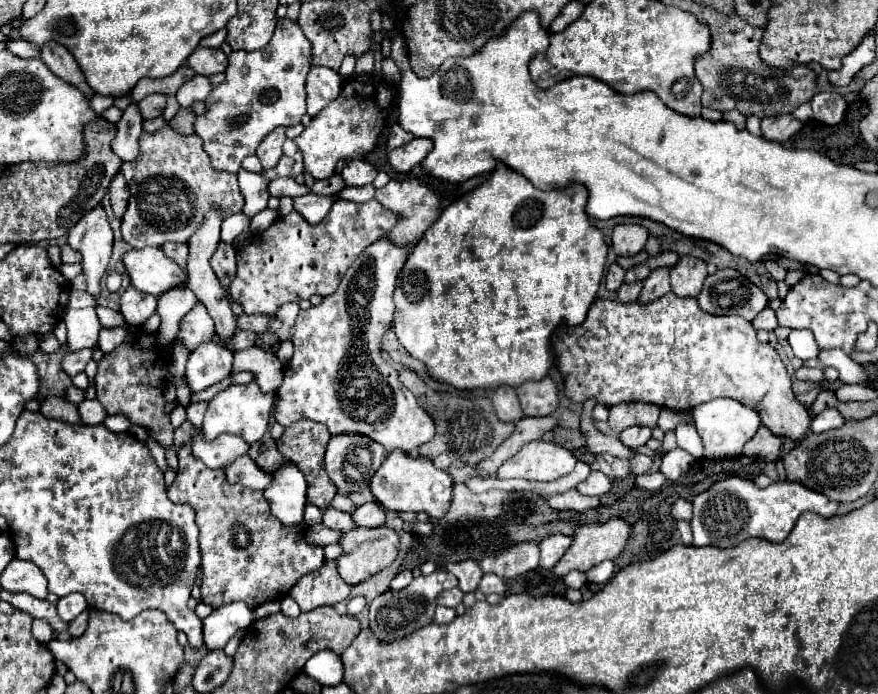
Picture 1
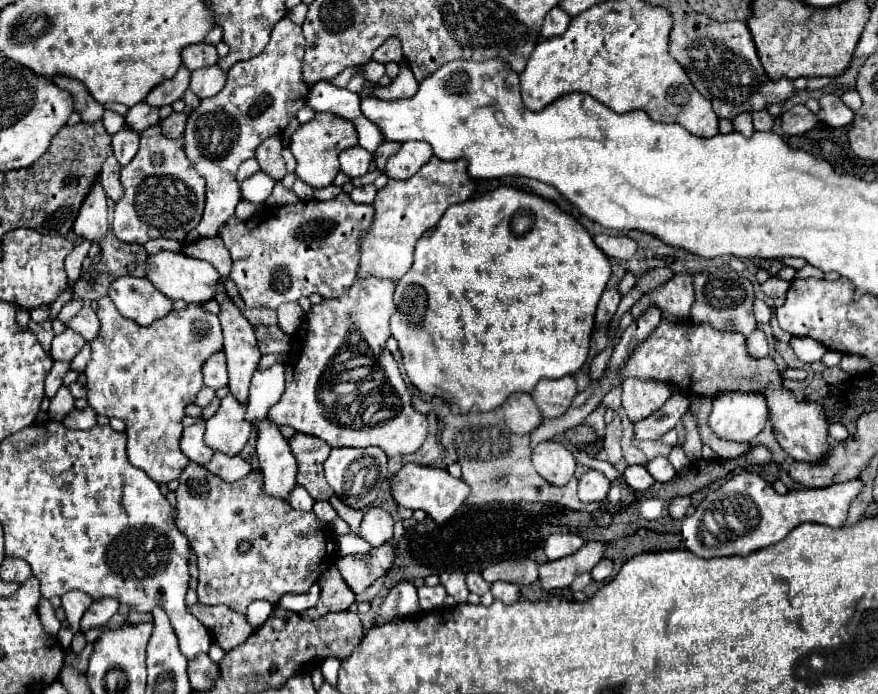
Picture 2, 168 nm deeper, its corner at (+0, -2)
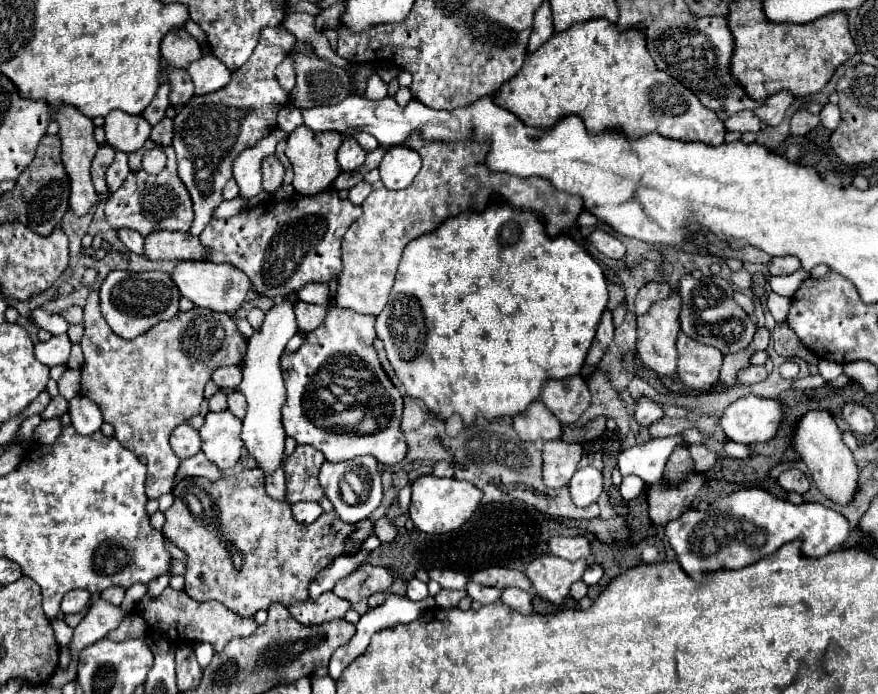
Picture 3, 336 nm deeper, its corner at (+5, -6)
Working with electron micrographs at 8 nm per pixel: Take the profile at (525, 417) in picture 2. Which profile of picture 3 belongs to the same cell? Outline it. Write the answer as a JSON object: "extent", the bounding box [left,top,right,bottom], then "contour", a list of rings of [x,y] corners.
{"extent":[513,400,561,442],"contour":[[[539,400],[531,402],[525,414],[513,418],[513,426],[525,442],[555,440],[561,436],[561,422],[557,422],[557,418],[553,418],[553,414]]]}

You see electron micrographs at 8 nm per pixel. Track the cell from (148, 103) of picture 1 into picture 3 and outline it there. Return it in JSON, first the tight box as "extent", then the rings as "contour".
{"extent":[105,110,151,154],"contour":[[[113,110],[105,116],[105,144],[131,154],[139,150],[149,138],[151,124],[143,116],[131,116],[121,110]]]}

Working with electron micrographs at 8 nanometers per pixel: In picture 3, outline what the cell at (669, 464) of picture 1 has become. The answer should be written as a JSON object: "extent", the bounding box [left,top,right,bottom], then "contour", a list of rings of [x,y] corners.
{"extent":[619,434,685,484],"contour":[[[677,434],[669,438],[649,438],[643,444],[635,444],[619,454],[619,472],[623,476],[635,474],[647,484],[657,484],[663,478],[663,468],[671,452],[683,442],[685,438]]]}

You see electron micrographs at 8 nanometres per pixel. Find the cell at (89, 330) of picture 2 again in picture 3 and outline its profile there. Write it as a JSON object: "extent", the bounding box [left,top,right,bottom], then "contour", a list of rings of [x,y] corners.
{"extent":[29,308,69,334],"contour":[[[35,308],[29,312],[29,320],[43,328],[43,330],[49,330],[51,334],[65,334],[67,328],[69,328],[69,322],[65,322],[59,314],[51,314],[51,312],[45,312],[43,308]]]}

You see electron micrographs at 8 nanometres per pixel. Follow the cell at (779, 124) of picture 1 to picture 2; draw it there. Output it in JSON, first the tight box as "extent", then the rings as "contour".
{"extent":[782,104,818,136],"contour":[[[798,104],[798,106],[790,106],[782,116],[782,130],[786,136],[794,136],[794,134],[804,134],[808,130],[812,130],[818,124],[818,116],[812,114],[806,106]]]}

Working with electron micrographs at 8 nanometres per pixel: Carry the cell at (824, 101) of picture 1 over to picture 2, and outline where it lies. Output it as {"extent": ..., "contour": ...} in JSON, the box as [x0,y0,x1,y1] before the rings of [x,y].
{"extent":[818,94,854,128],"contour":[[[824,94],[820,98],[820,112],[818,112],[818,118],[832,126],[832,128],[838,128],[838,126],[846,126],[854,120],[854,112],[842,102],[840,96],[836,94]]]}

